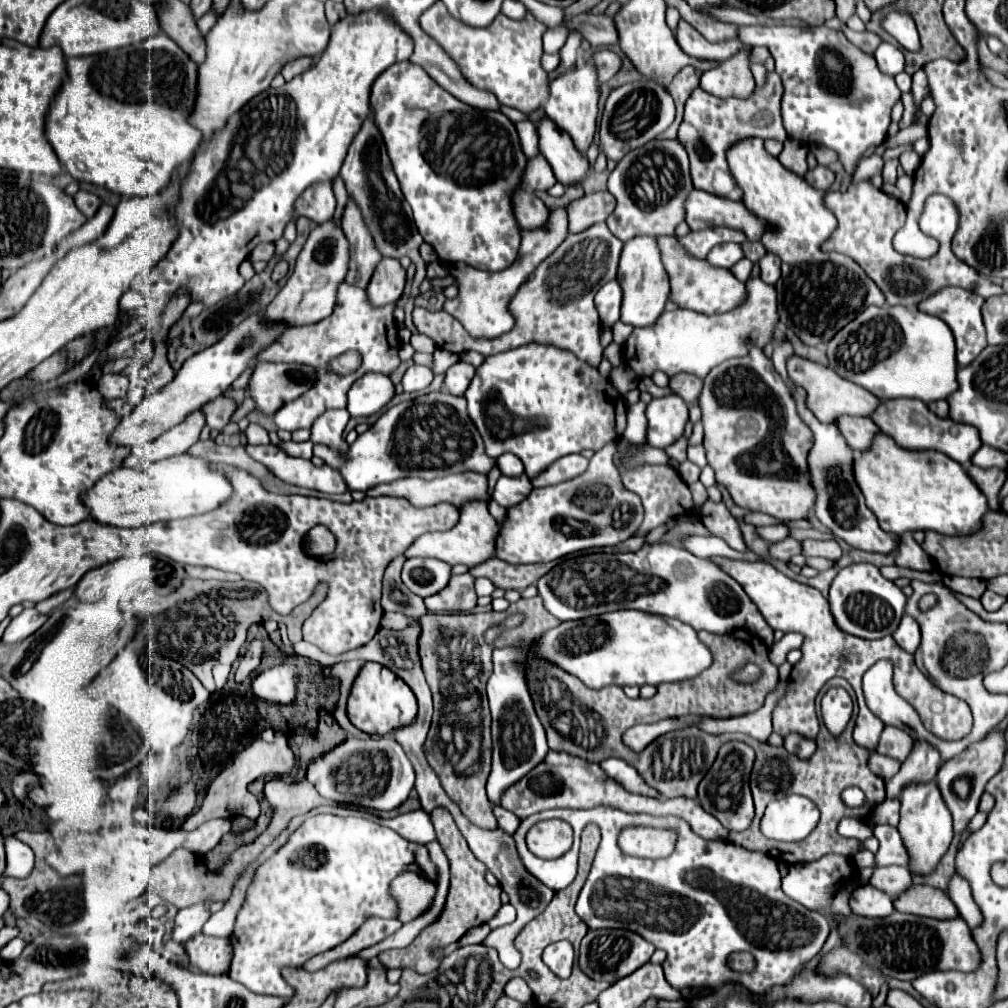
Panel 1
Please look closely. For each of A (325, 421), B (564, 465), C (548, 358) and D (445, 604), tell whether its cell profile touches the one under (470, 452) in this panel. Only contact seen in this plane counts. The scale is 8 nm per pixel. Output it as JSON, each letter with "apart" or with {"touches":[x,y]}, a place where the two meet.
{"A":{"touches":[330,448]},"B":"apart","C":{"touches":[477,429]},"D":"apart"}

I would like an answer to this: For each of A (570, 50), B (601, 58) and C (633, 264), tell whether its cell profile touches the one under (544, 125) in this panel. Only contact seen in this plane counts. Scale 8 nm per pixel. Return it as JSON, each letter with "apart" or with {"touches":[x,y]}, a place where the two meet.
{"A":"apart","B":"apart","C":"apart"}

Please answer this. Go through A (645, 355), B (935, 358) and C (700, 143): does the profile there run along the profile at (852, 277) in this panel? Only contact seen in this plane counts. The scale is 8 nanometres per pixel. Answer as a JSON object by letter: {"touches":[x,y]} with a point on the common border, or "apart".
{"A":{"touches":[776,305]},"B":{"touches":[853,319]},"C":{"touches":[728,165]}}

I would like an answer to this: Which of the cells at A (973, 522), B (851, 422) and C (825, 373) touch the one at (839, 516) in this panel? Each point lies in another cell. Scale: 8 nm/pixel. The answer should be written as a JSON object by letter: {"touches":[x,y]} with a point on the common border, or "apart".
{"A":{"touches":[865,502]},"B":{"touches":[844,438]},"C":{"touches":[804,394]}}

